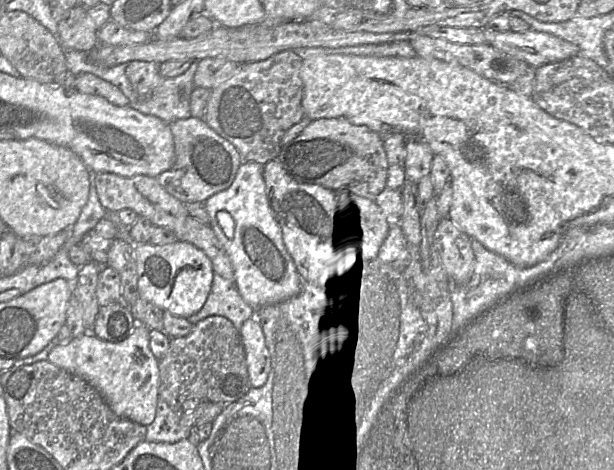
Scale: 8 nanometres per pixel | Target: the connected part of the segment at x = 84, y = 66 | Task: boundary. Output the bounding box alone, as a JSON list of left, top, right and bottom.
[61,46,198,123]

